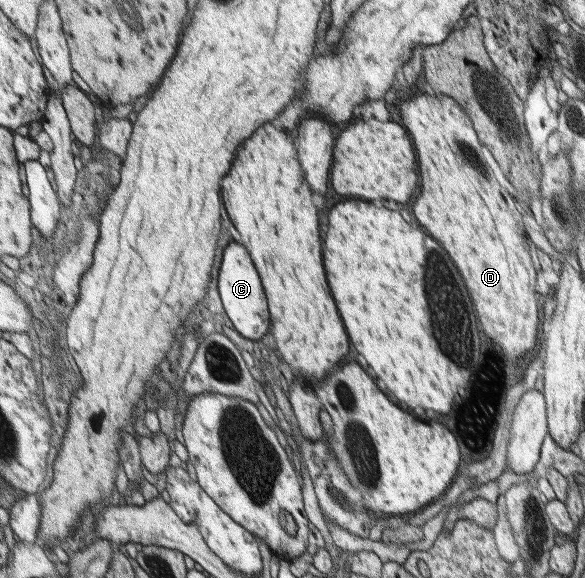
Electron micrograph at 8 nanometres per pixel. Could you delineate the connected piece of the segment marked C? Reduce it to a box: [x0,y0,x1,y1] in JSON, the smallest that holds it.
[218,241,271,341]

